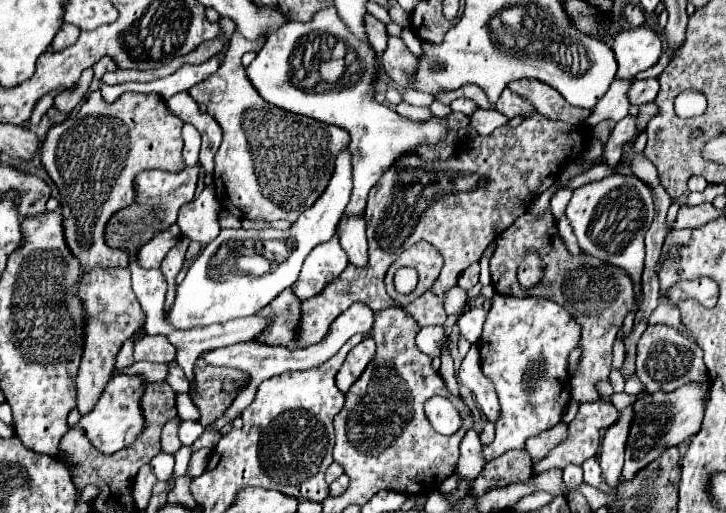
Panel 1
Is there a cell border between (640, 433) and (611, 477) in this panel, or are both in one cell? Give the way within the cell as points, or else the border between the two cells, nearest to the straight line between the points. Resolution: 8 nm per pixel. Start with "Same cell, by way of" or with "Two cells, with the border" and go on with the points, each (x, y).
Two cells, with the border (620, 479), (621, 472), (624, 466), (624, 455), (626, 445), (630, 436), (630, 425), (633, 423), (634, 420), (633, 404)

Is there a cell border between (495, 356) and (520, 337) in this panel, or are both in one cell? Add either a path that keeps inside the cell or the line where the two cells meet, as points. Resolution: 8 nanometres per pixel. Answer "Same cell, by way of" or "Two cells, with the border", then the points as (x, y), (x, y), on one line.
Same cell, by way of (506, 345)

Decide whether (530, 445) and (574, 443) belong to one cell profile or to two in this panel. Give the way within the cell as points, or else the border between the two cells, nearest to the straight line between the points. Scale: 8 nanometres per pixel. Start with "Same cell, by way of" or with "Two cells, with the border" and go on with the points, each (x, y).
Two cells, with the border (533, 465), (537, 465), (559, 442), (562, 442), (562, 439), (567, 437), (568, 424)

